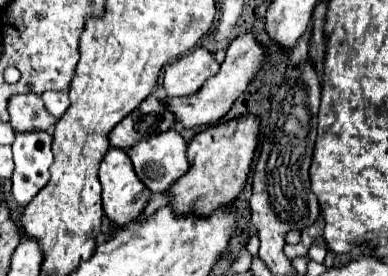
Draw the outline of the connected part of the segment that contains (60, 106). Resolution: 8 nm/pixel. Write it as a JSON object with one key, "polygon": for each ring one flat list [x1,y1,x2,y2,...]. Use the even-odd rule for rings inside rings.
{"polygon":[[43,92,43,94,41,94,41,98,43,98,45,108,49,110,49,114,51,114,55,120,59,120,59,118,63,116,63,112,67,110,67,106,69,106,69,98,67,98,67,94]]}

